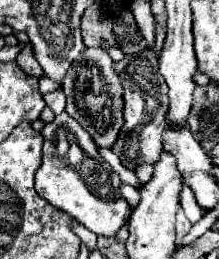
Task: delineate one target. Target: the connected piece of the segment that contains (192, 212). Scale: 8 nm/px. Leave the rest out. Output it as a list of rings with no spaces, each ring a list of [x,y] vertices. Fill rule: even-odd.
[[[183,185],[181,189],[181,209],[193,225],[202,218],[202,210],[195,201],[195,195],[191,193],[191,189],[187,189],[187,185]]]

